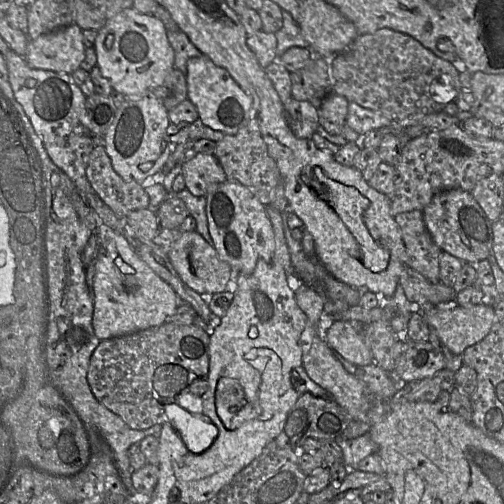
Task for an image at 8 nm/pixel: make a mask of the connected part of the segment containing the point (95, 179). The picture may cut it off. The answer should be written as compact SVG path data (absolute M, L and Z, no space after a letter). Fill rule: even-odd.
M95 146L89 156L86 177L101 200L119 217L148 208L149 195L142 184L125 180L112 167L104 146Z

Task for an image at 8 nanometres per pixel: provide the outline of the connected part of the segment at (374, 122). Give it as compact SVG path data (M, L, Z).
M355 102L348 104L346 125L341 134L333 135L322 126L318 126L316 133L339 147L351 141L359 141L360 137L373 129L389 127L392 122L381 113L367 109Z

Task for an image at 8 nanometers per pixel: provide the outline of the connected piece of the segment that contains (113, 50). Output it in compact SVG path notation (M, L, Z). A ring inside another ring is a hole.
M133 7L119 12L98 30L94 41L97 65L115 91L127 97L137 97L164 82L174 68L174 51L166 32L160 19L140 13Z

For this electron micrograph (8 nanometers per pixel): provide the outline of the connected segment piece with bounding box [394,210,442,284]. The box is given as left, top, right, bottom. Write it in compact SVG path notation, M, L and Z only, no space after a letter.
M422 211L399 213L394 219L404 242L406 267L417 271L432 284L439 283L439 256L442 250L427 230Z

